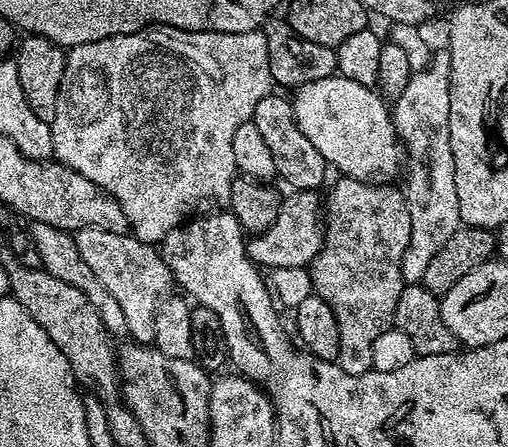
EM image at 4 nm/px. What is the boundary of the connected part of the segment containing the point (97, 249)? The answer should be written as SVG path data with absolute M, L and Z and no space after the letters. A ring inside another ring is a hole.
M96 226L76 230L74 236L77 252L81 252L93 276L97 276L117 300L121 313L125 315L127 334L135 337L132 339L136 343L154 343L155 313L161 299L168 293L166 290L173 286L171 269L165 264L162 253L152 243L137 240L130 233L105 232Z

